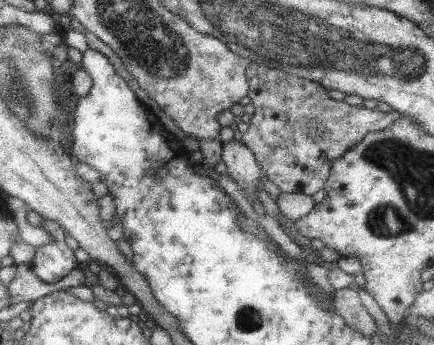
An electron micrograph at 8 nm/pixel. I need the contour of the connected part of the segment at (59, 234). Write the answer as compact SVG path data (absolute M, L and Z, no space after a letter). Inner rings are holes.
M44 221L40 226L54 238L52 243L36 249L32 271L46 283L55 284L81 267L76 251L67 245L66 229L55 221Z

